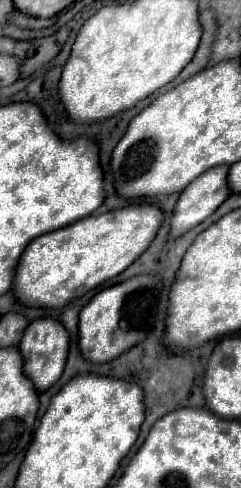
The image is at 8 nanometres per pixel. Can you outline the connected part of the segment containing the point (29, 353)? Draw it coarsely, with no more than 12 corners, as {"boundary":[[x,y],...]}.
{"boundary":[[35,318],[19,348],[25,374],[43,392],[63,374],[69,332]]}

